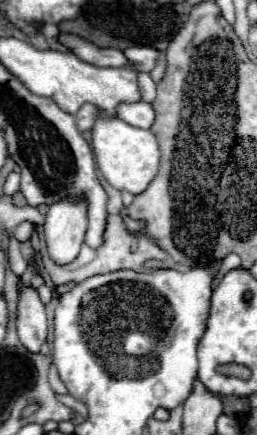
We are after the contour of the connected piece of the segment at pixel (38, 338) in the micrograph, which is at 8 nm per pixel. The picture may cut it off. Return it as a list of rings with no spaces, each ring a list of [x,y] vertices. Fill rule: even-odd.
[[[18,280],[18,316],[16,316],[18,338],[30,352],[40,352],[40,346],[48,336],[48,320],[44,304],[40,302],[38,290],[32,284]]]

